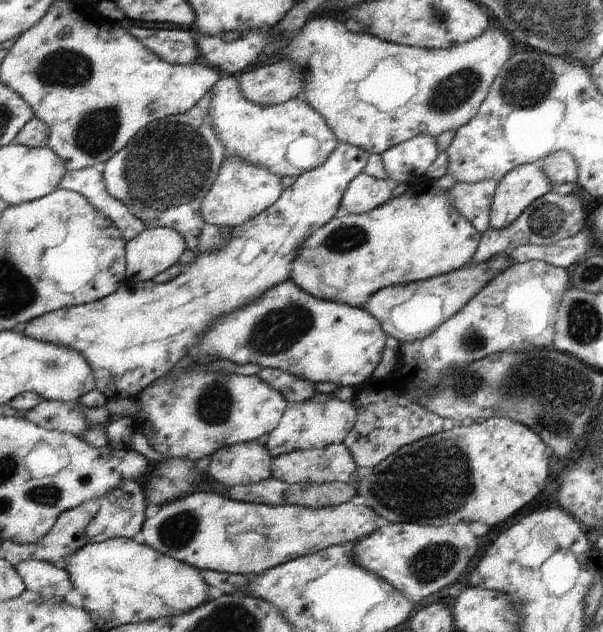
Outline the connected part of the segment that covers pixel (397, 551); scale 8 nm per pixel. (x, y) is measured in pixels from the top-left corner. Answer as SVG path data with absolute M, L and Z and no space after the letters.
M389 523L356 542L353 560L417 604L437 590L458 582L457 578L469 568L480 541L469 524L444 524L433 528L415 523Z

